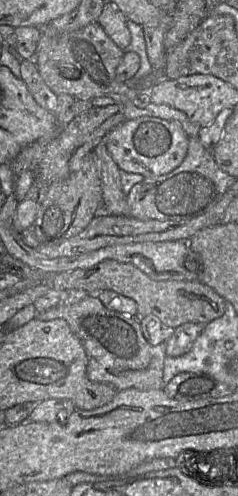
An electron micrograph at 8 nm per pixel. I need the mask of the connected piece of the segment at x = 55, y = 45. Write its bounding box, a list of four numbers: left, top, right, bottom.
[33,23,201,137]

